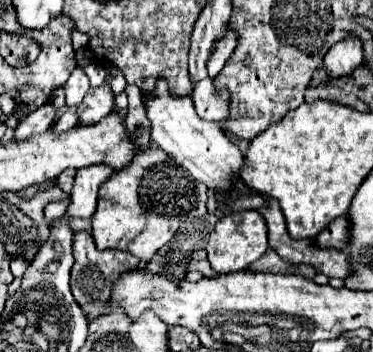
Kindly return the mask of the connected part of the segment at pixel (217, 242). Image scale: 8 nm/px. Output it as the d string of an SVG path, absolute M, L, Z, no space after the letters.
M245 210L245 212L233 212L221 218L215 224L215 230L209 236L209 242L205 246L209 254L209 264L215 272L219 274L229 274L229 272L239 272L245 270L251 262L259 260L267 252L267 226L265 218L257 210Z

